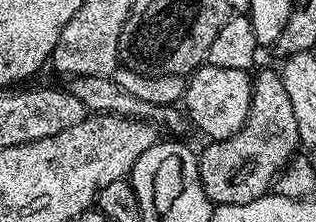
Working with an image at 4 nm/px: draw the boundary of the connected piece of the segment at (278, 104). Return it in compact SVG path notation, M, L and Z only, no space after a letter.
M276 68L259 69L251 77L253 83L251 103L247 111L247 119L241 130L222 141L210 140L209 146L203 151L200 150L199 153L203 191L214 206L242 205L266 196L274 188L276 178L284 171L285 166L293 160L295 156L293 148L298 148L299 145L297 128L295 127L295 111L291 108L291 99L287 99L287 91L283 88L280 72Z

